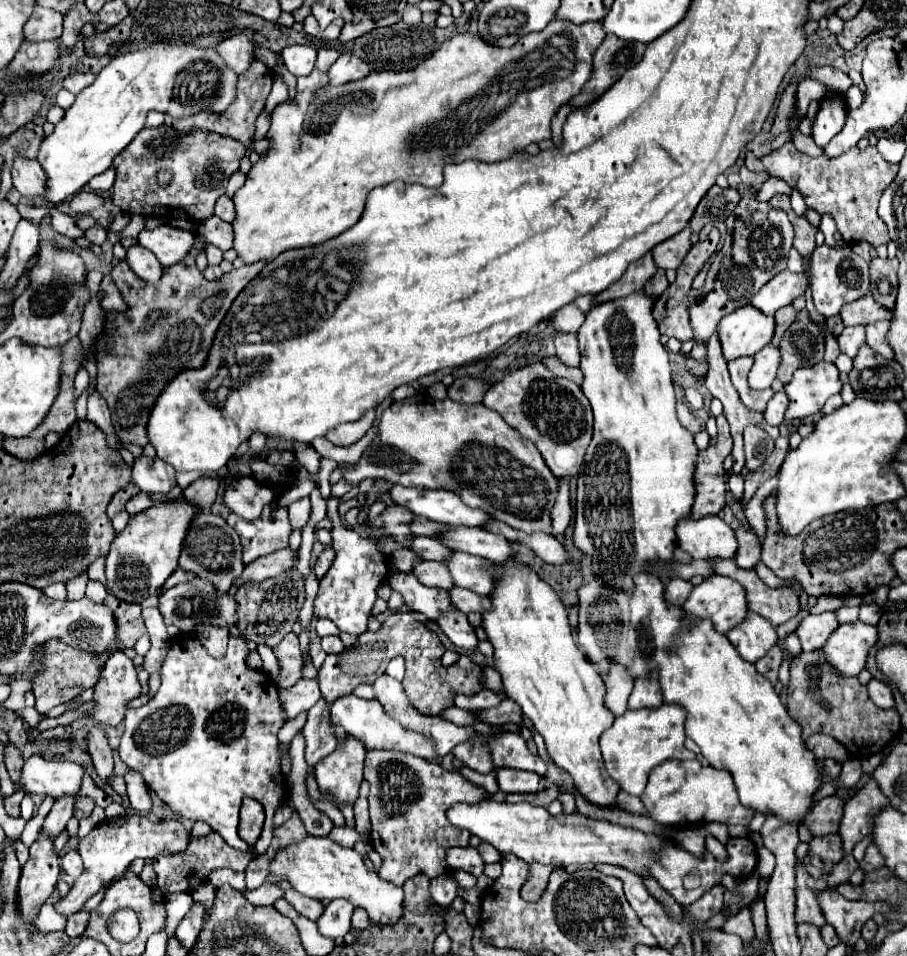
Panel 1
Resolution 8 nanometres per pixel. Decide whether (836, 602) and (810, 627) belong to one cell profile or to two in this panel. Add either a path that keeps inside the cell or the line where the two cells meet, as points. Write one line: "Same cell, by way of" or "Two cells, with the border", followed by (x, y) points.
Two cells, with the border (809, 615), (819, 616), (819, 614), (823, 614), (823, 612), (837, 611)

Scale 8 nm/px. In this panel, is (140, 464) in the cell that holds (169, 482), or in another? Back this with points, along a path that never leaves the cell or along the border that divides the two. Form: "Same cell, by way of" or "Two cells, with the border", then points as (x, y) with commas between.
Same cell, by way of (162, 486)

